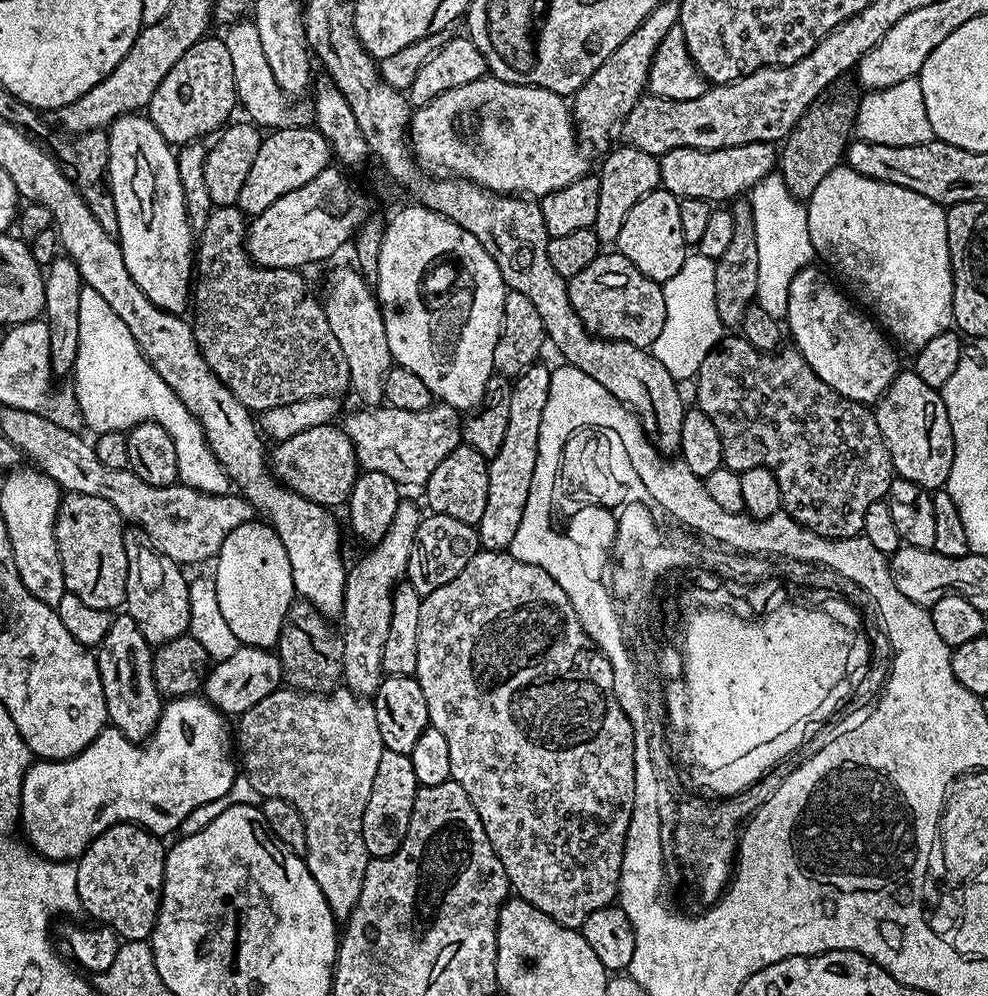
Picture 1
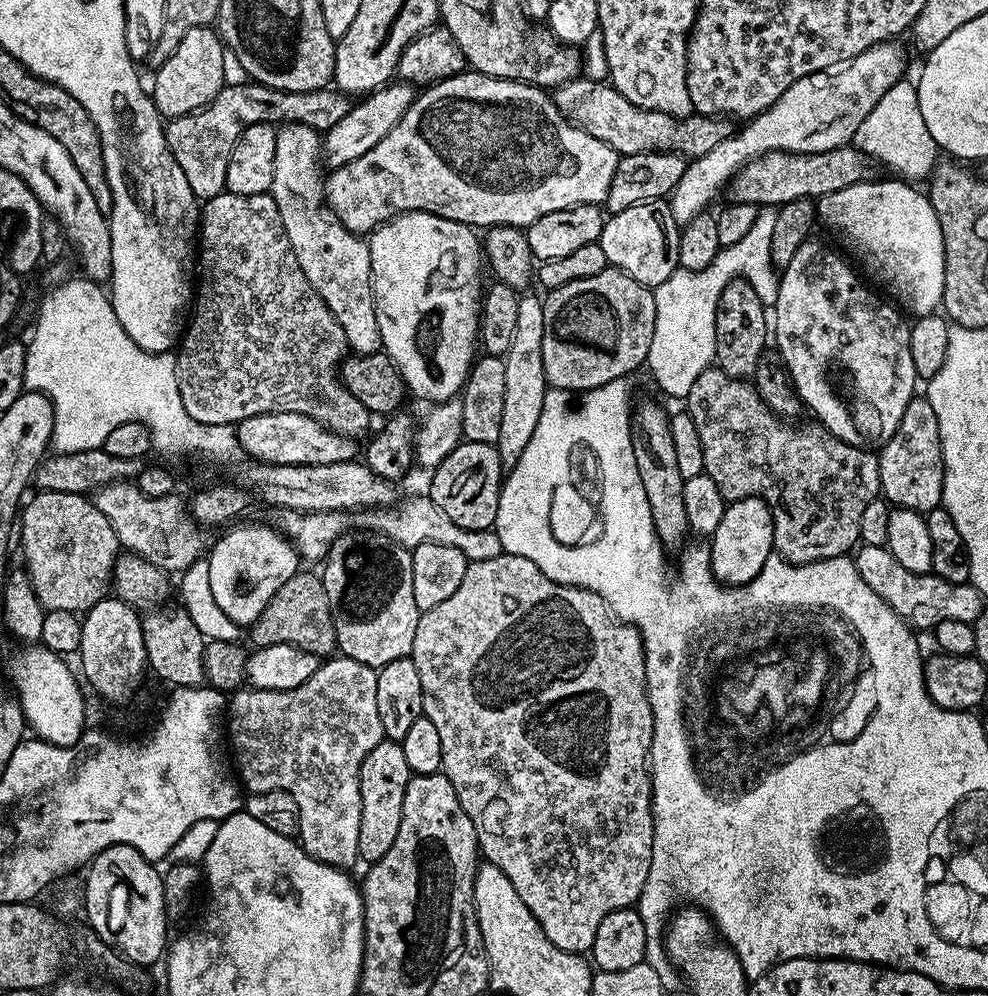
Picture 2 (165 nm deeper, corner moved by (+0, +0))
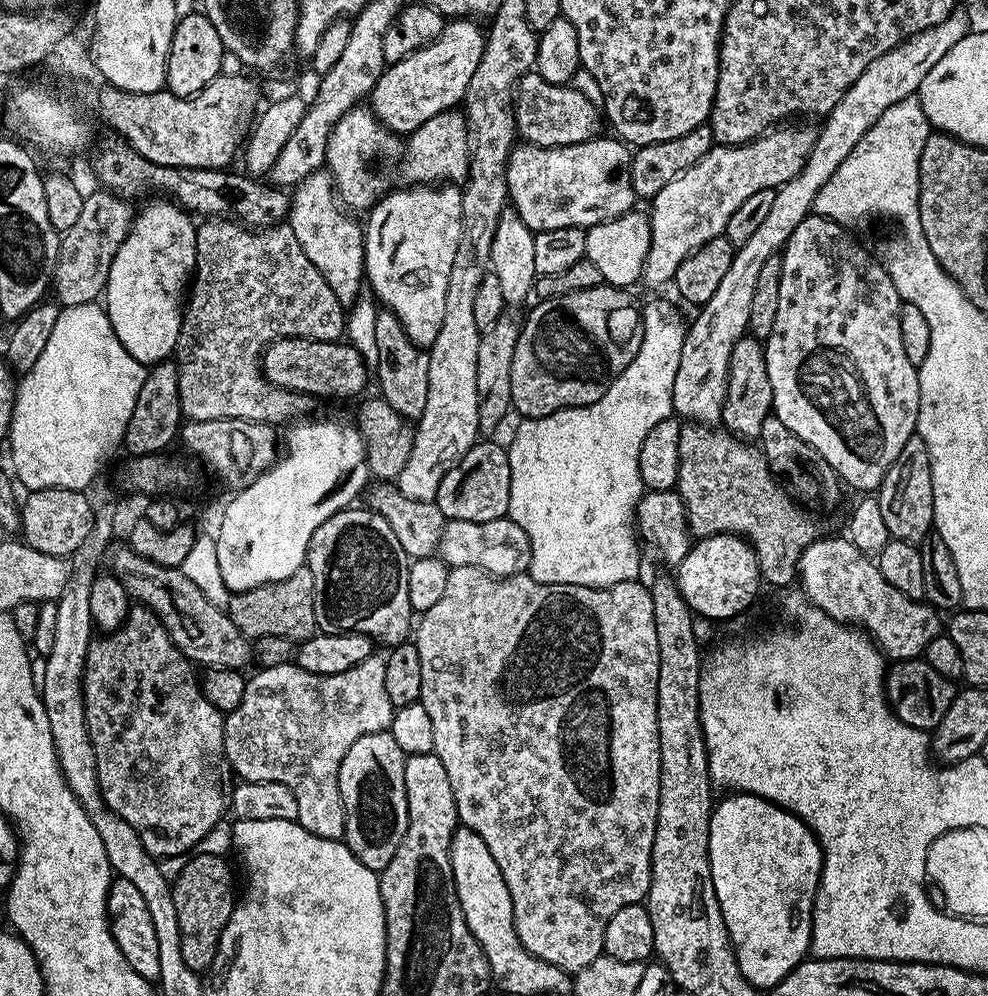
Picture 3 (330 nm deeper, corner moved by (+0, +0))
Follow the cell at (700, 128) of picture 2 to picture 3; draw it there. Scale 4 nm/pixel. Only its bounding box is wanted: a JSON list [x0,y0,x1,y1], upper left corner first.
[514,71,602,148]

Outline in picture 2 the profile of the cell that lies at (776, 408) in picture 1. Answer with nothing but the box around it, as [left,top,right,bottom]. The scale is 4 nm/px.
[686,366,881,564]

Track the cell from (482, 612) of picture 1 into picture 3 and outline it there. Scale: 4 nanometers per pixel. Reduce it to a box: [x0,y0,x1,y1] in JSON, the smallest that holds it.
[414,566,660,974]

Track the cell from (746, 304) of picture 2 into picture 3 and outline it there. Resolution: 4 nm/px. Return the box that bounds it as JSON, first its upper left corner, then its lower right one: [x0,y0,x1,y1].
[722,334,773,438]

